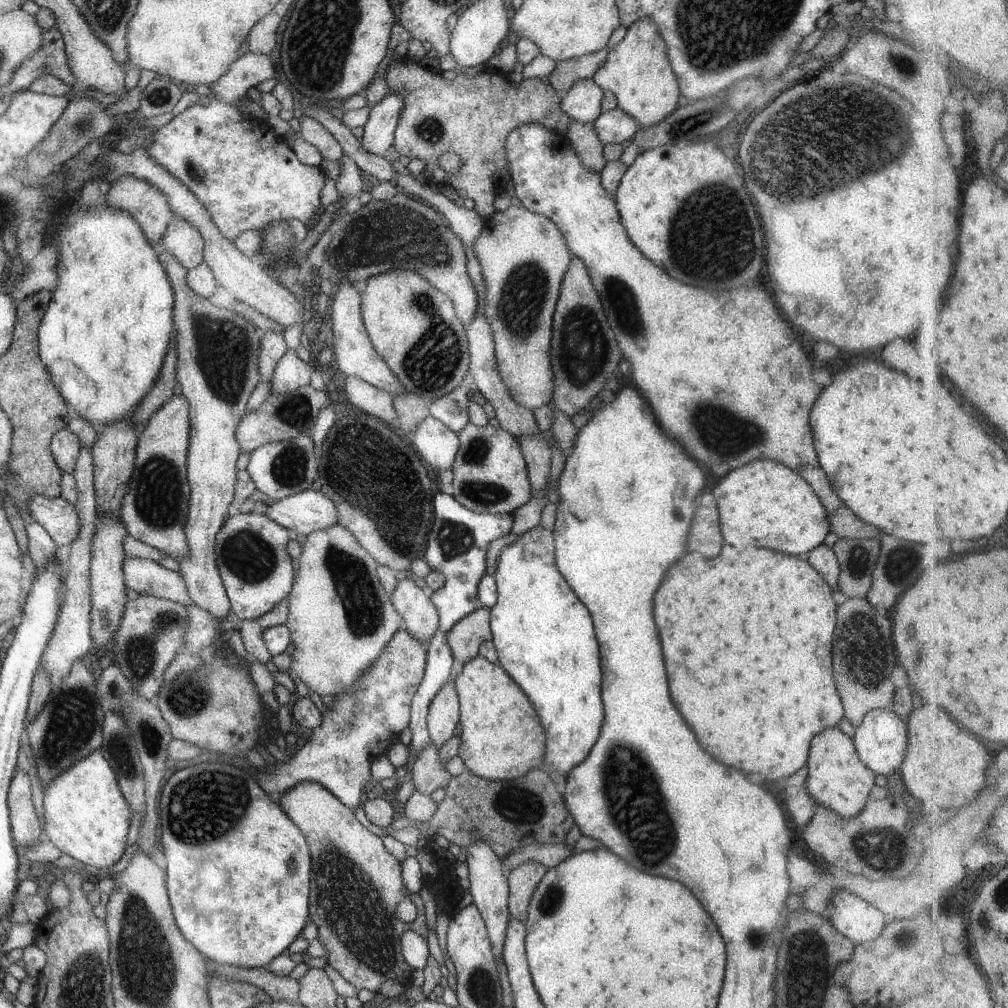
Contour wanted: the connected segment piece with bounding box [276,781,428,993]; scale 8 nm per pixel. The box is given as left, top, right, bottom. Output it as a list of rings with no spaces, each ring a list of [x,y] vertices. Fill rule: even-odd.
[[[302,781],[276,800],[289,820],[301,830],[305,842],[308,844],[311,864],[311,886],[309,886],[308,920],[317,927],[316,939],[323,944],[330,964],[343,978],[355,988],[369,990],[376,993],[379,986],[389,978],[400,978],[408,982],[413,969],[405,962],[400,948],[400,936],[411,930],[426,938],[428,928],[423,915],[423,902],[419,893],[411,894],[405,888],[401,878],[400,862],[389,854],[381,839],[367,831],[359,823],[353,811],[343,806],[326,788],[317,782]],[[403,898],[410,898],[415,905],[415,919],[410,923],[403,923],[395,916],[395,908]]]

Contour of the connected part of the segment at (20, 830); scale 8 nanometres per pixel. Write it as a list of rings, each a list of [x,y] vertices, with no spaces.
[[[16,769],[6,794],[10,833],[17,848],[33,846],[33,844],[39,843],[44,838],[39,818],[35,815],[31,802],[29,784],[27,774]]]

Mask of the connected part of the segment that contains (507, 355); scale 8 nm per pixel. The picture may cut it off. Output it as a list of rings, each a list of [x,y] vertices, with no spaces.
[[[509,205],[502,212],[493,211],[493,214],[483,221],[479,236],[473,242],[473,254],[479,260],[481,276],[485,284],[483,316],[491,328],[499,378],[505,384],[515,404],[529,411],[535,411],[540,406],[551,402],[553,372],[551,372],[549,344],[552,316],[561,280],[567,265],[571,262],[572,254],[561,232],[551,220],[545,215],[529,212],[521,205],[517,207]]]

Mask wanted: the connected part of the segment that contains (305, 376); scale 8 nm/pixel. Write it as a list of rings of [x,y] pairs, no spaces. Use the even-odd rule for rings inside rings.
[[[287,349],[275,365],[269,382],[269,394],[296,391],[297,388],[308,384],[311,372],[312,369],[308,364],[295,355],[295,350]]]

